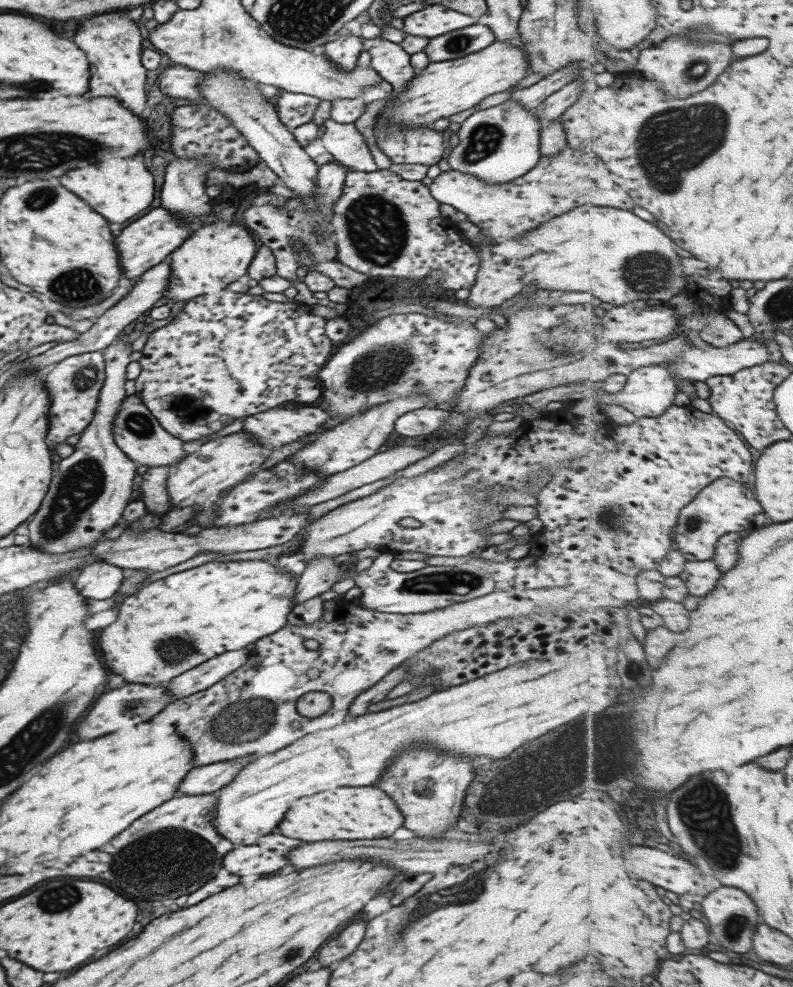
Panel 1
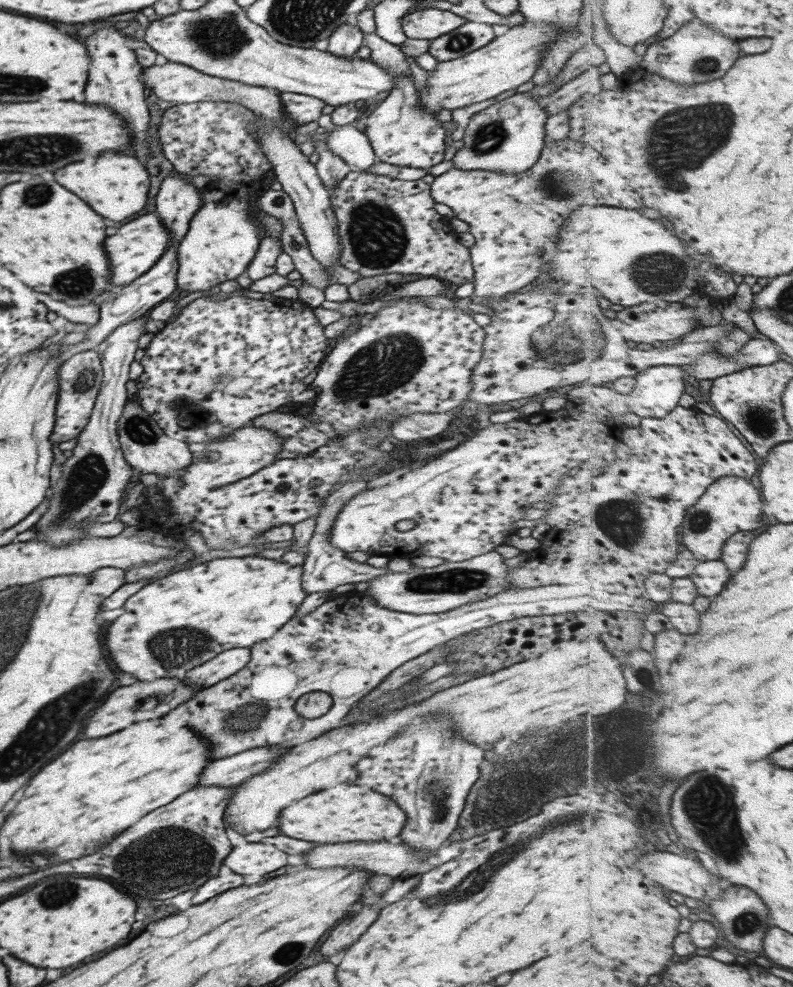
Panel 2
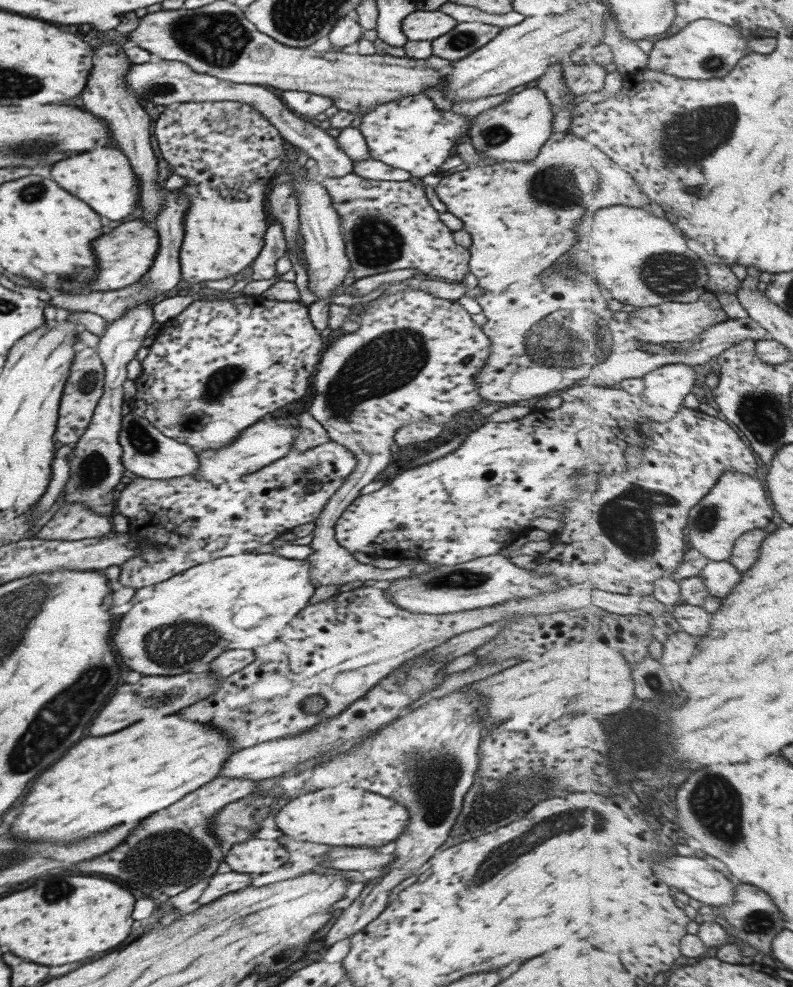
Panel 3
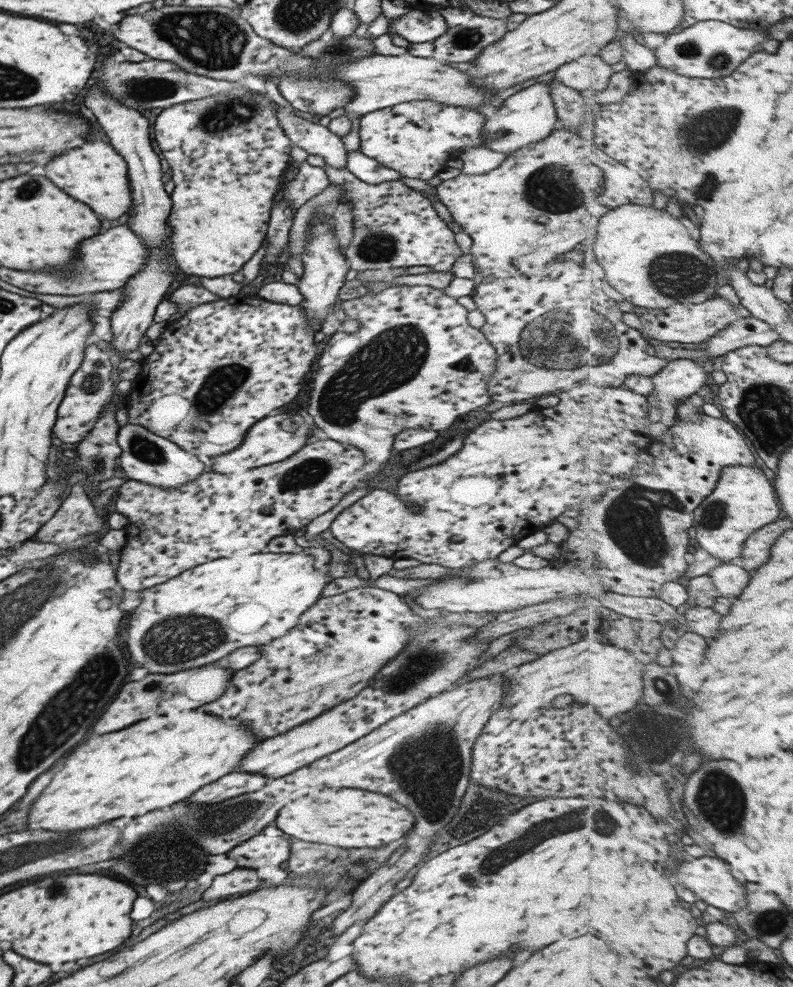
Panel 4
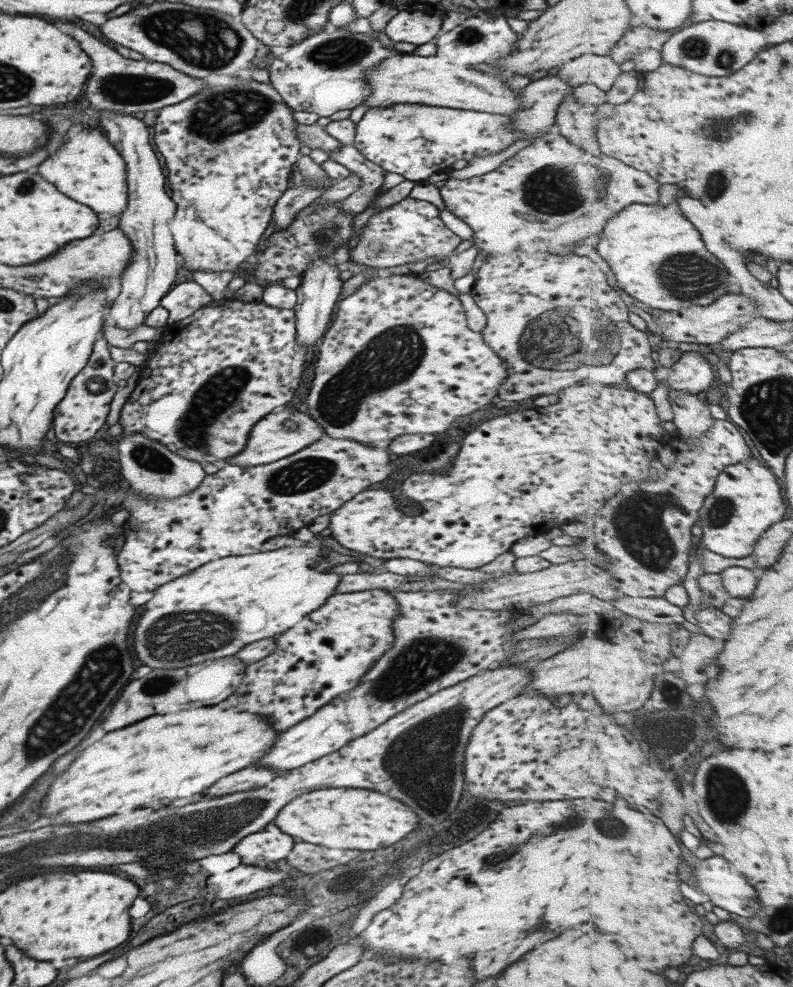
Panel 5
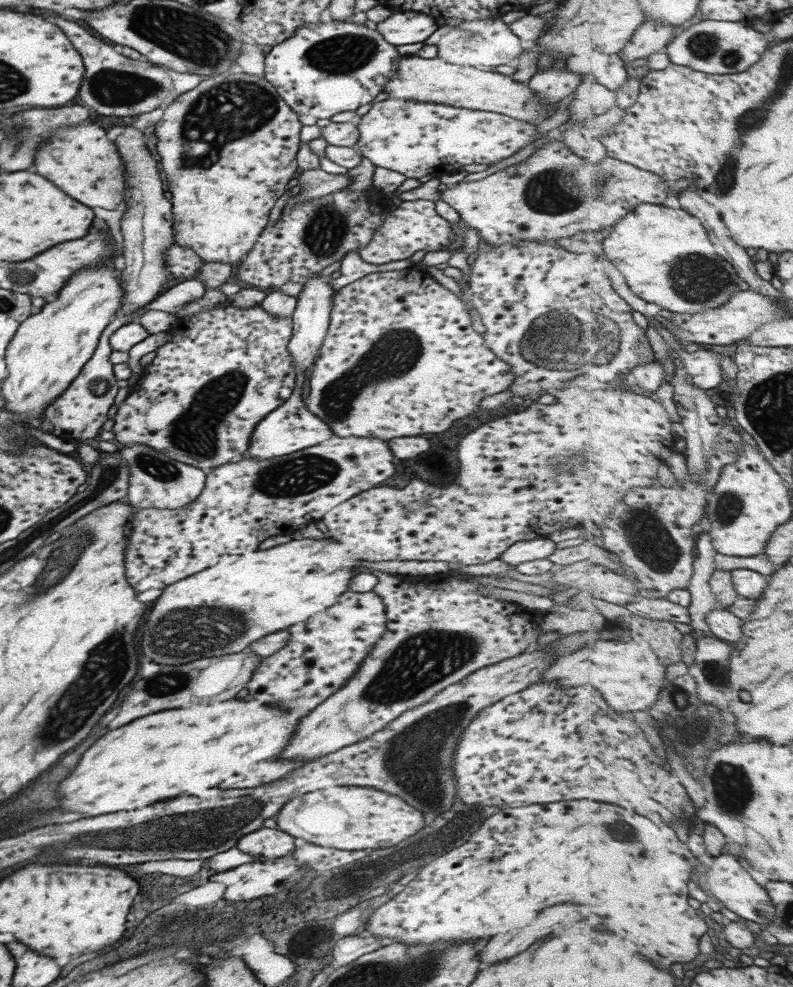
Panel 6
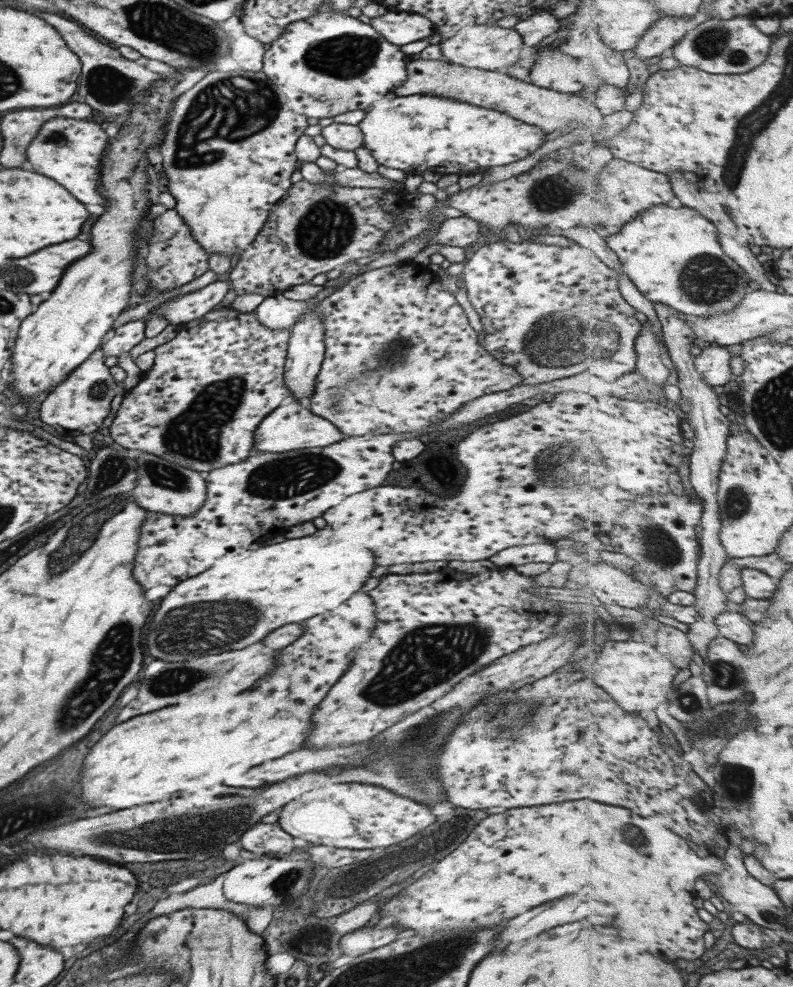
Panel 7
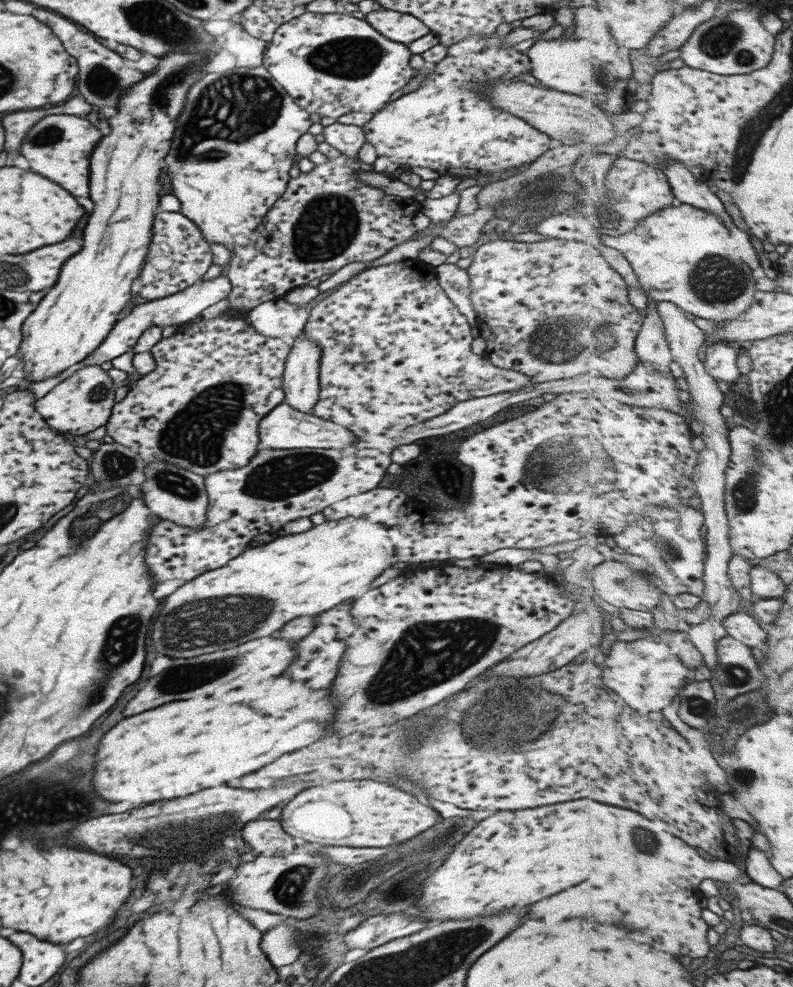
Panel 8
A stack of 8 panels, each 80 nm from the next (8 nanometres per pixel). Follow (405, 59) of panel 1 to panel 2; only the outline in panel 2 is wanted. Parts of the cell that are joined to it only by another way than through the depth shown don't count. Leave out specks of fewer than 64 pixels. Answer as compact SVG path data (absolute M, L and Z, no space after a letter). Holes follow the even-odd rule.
M377 34L362 35L363 46L369 48L369 59L388 70L395 78L394 87L368 110L364 136L371 144L375 159L393 166L405 166L429 170L443 160L445 150L445 125L437 122L436 114L427 114L420 107L418 92L413 87L412 77L405 62L405 54L399 46L393 46L379 38Z

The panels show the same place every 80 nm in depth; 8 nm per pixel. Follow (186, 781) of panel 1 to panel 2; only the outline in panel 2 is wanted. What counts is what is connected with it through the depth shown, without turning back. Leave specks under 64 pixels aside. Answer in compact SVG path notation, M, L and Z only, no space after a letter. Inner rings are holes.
M262 746L244 750L233 756L212 760L201 772L199 787L233 787L254 774L269 768L285 748Z

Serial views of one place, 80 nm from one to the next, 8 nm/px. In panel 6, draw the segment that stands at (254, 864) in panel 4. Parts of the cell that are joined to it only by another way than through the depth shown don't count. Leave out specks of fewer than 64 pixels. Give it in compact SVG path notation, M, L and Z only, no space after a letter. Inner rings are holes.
M258 828L242 836L234 847L251 858L279 858L293 850L293 838L282 830Z

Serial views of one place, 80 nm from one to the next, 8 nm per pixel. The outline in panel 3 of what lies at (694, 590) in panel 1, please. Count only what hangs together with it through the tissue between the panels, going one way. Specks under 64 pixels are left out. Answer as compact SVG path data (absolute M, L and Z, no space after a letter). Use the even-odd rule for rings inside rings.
M729 560L711 561L700 574L704 578L709 594L723 600L741 582L742 572Z

